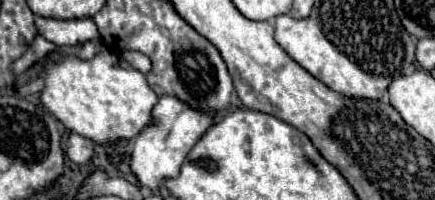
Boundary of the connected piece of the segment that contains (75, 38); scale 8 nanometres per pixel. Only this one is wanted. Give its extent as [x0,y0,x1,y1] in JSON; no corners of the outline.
[34,17,98,45]

